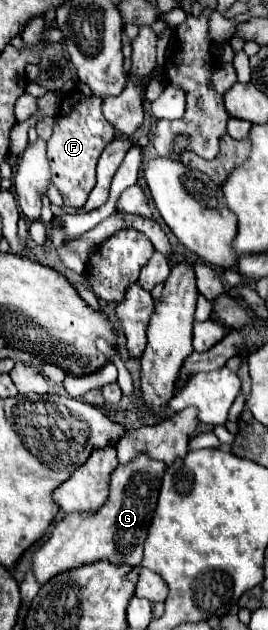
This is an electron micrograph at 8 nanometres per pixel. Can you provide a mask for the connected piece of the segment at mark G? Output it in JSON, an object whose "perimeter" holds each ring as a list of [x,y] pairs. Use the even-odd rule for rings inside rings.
{"perimeter":[[[142,453],[132,463],[116,467],[110,481],[110,497],[94,515],[72,513],[56,521],[52,535],[34,553],[32,571],[38,583],[44,585],[64,569],[80,567],[84,563],[94,563],[100,559],[108,559],[114,565],[128,563],[132,567],[138,567],[142,561],[142,545],[148,535],[152,511],[156,509],[164,469],[164,463]]]}

